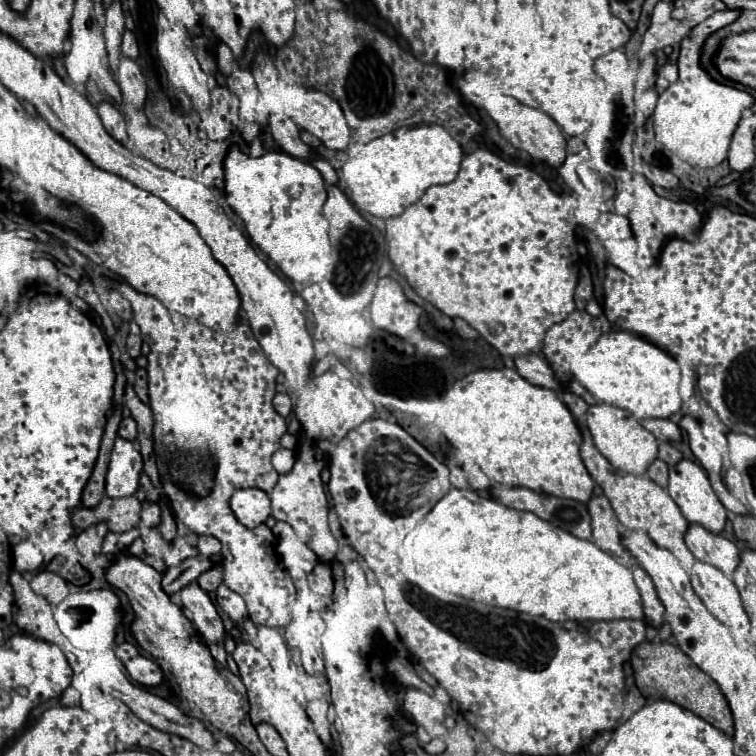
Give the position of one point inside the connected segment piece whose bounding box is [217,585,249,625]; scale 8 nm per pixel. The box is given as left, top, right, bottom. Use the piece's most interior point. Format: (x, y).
(233, 604)

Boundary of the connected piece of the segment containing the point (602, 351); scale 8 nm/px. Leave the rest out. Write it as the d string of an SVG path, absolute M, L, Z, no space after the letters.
M629 331L603 333L597 343L571 365L571 375L581 387L585 387L585 397L581 398L588 405L607 403L631 413L635 419L667 419L671 413L681 409L677 389L681 373L677 361L653 343Z

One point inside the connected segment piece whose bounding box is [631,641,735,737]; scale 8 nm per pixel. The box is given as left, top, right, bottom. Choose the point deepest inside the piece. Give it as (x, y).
(662, 666)

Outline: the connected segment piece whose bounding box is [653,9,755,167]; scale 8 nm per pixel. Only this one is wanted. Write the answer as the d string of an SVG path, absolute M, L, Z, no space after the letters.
M737 9L715 11L711 17L693 27L689 35L683 37L677 59L679 79L659 95L659 103L653 113L655 139L669 151L673 151L679 159L695 167L717 167L721 161L727 159L731 137L741 119L741 111L753 107L755 103L753 95L713 81L699 63L701 47L707 41L707 37L717 29L733 23L737 17Z

